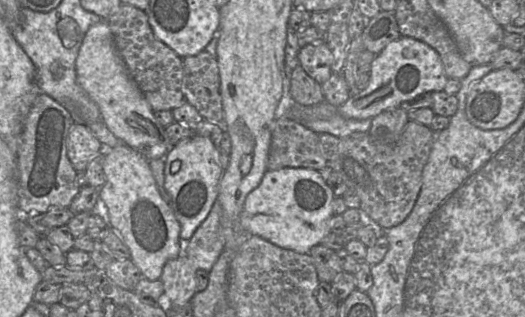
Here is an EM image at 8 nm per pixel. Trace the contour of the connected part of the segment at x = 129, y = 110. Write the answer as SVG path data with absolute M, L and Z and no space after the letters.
M107 20L94 24L86 32L75 62L75 69L78 84L97 104L101 118L112 134L127 146L140 152L147 160L165 159L172 145L165 133L165 129L154 117L154 111L118 53Z

